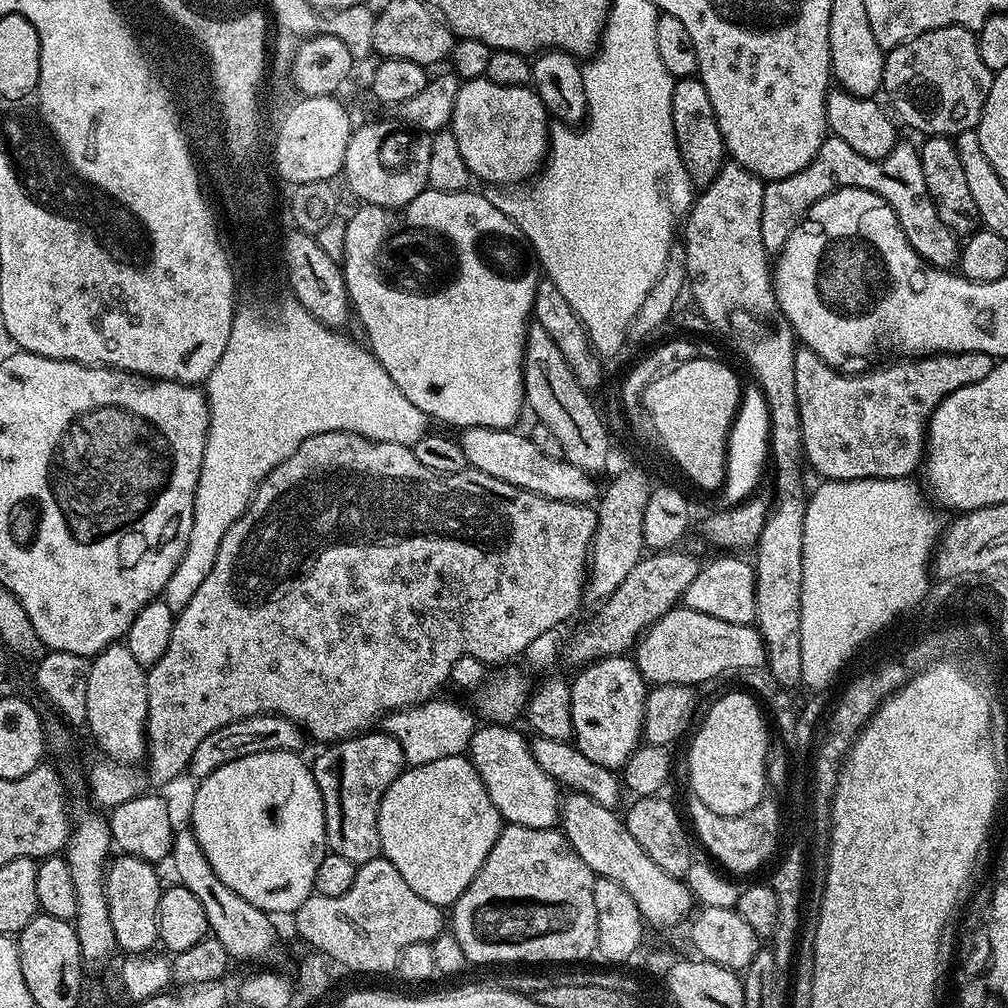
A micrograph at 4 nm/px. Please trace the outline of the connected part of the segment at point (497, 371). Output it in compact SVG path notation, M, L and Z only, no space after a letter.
M425 187L424 191L418 194L418 198L411 200L402 212L402 216L405 216L403 219L407 223L432 224L432 228L440 228L444 232L448 232L448 236L452 236L452 240L456 240L457 246L460 247L462 275L460 281L449 292L444 292L444 296L435 296L432 300L415 300L413 296L400 296L400 292L388 292L388 288L384 288L376 281L376 276L371 276L363 267L360 267L364 262L364 243L366 242L366 214L363 210L356 210L356 213L349 218L348 225L344 228L344 260L342 259L344 281L348 287L348 299L354 309L355 319L356 316L360 319L360 324L364 327L365 334L368 335L368 340L366 339L367 347L375 356L376 361L384 367L386 374L390 374L390 378L394 378L398 390L402 390L402 394L406 394L406 398L410 402L414 402L414 406L418 406L418 410L425 412L433 421L441 420L444 424L453 424L456 430L473 428L474 426L512 428L515 425L515 420L520 416L520 408L522 412L526 404L524 399L524 335L528 333L536 287L532 285L531 278L520 280L520 284L508 284L508 280L496 280L496 276L492 276L492 272L488 272L488 268L484 268L484 264L480 264L480 260L476 260L476 251L472 249L472 244L476 244L476 236L480 236L482 230L499 226L504 233L510 234L516 223L510 218L506 218L506 214L502 214L502 210L498 210L498 206L494 206L488 200L487 195L481 194L479 196L478 193L472 191L443 192L442 190Z

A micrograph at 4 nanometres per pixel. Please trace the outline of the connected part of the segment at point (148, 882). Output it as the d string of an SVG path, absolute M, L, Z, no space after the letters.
M117 855L104 873L106 902L110 906L110 926L114 926L117 949L124 954L151 952L157 947L158 902L162 891L160 876L153 865L137 856Z

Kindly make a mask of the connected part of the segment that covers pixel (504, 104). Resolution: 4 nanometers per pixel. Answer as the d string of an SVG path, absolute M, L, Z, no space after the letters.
M487 78L465 80L451 97L454 114L450 130L458 138L458 151L477 181L485 180L488 186L515 186L532 179L540 171L548 154L550 115L531 87L498 86Z

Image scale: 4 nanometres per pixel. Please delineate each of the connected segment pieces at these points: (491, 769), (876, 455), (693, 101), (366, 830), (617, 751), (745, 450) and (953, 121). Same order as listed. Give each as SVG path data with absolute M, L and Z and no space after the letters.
M488 722L485 725L485 728L484 725L477 727L475 734L472 735L472 741L468 743L466 755L478 770L486 786L486 794L490 794L490 802L494 802L494 806L500 812L501 821L531 828L556 828L560 823L560 801L562 799L562 792L557 781L552 780L550 774L542 770L542 766L538 766L529 741L527 739L524 741L522 733L515 732L508 724Z
M800 346L796 350L796 361L794 362L794 382L798 390L798 414L802 422L802 442L804 443L804 458L809 469L812 468L824 480L902 480L911 477L916 467L921 467L926 456L926 437L928 434L928 422L931 420L934 410L954 390L962 386L970 386L974 382L982 382L986 374L990 374L994 363L993 357L981 352L949 352L947 354L929 354L919 358L900 358L895 361L897 364L888 364L885 368L879 366L859 374L845 374L831 368L818 354L810 349Z
M680 78L672 85L672 121L678 150L693 185L707 186L726 163L724 139L714 118L714 106L710 106L710 94L699 78Z
M368 730L363 734L348 737L347 740L332 742L316 761L311 761L312 776L318 782L318 790L324 803L324 821L326 822L326 838L328 852L342 854L342 858L350 858L357 866L377 859L381 855L380 835L378 834L378 814L380 803L388 787L393 784L404 771L404 755L402 746L383 730Z
M627 655L606 656L587 666L581 667L572 686L572 734L574 743L590 762L598 762L598 766L606 766L613 770L623 769L634 749L642 743L644 730L644 707L650 691L643 674L637 670L635 659Z
M750 382L743 389L740 405L732 421L732 428L728 433L727 466L725 468L724 485L720 489L725 507L738 506L752 494L750 492L755 488L764 464L766 468L769 454L768 407L760 388L754 382Z
M951 24L949 28L935 28L923 32L907 40L897 48L887 49L884 57L883 95L888 95L887 103L892 103L891 111L901 116L906 123L928 136L947 136L955 138L961 132L975 129L982 118L982 110L986 106L986 98L990 94L993 73L982 62L982 54L978 50L977 33L971 28L959 28Z

